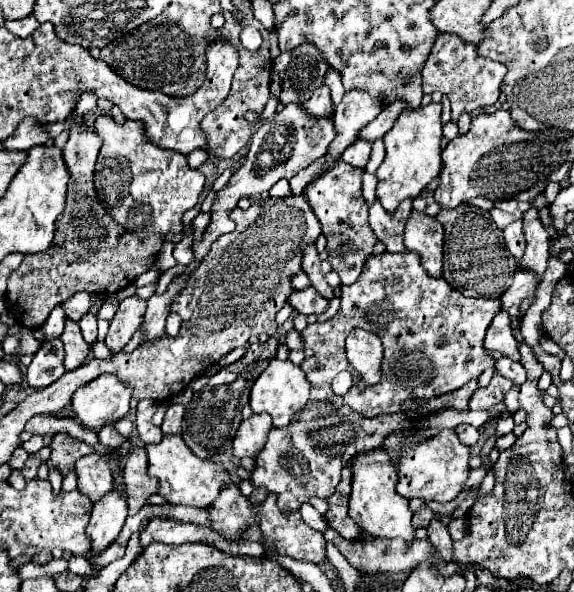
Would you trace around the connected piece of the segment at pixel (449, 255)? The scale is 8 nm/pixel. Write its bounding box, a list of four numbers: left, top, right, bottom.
[436,204,516,298]

